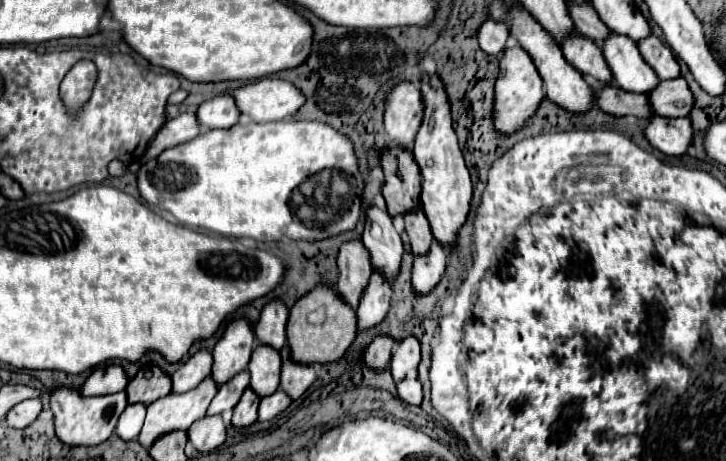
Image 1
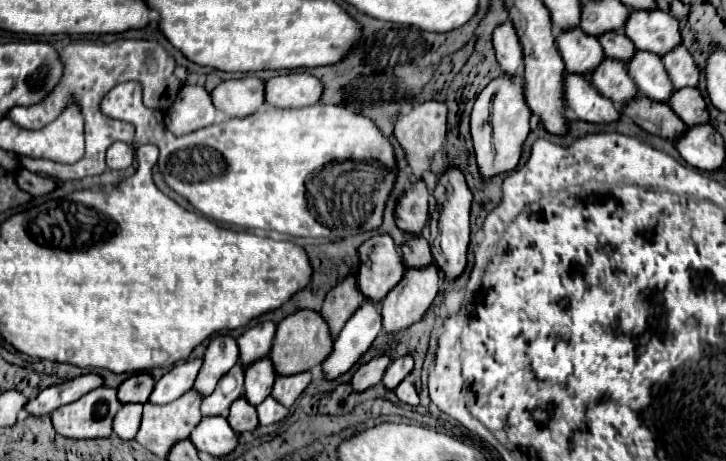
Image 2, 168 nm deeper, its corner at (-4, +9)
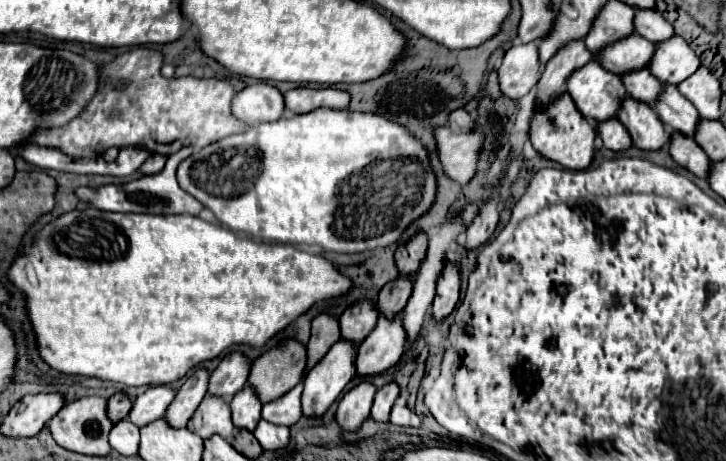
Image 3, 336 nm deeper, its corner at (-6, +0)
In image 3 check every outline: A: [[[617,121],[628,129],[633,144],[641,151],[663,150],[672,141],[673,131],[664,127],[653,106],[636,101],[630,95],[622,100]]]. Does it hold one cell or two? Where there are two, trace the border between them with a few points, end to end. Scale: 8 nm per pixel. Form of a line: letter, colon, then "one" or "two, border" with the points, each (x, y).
A: one

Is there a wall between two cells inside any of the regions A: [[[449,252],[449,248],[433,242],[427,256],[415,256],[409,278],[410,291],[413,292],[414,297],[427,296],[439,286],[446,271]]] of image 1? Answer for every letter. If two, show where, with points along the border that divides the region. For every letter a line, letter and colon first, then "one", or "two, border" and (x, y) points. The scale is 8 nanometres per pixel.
A: one

